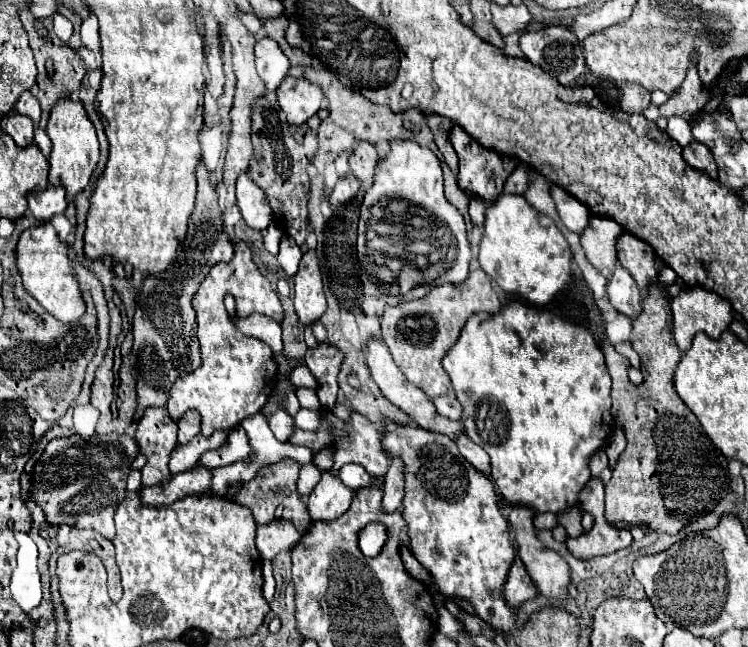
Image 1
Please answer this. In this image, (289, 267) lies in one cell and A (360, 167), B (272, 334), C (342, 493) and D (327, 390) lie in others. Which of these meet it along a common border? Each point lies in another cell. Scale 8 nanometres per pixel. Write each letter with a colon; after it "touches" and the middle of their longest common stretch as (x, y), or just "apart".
A: apart
B: apart
C: apart
D: apart

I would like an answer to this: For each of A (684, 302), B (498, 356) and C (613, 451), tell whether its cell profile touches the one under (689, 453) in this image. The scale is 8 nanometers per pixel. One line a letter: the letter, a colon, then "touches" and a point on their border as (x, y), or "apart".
A: touches (672, 327)
B: touches (611, 381)
C: touches (625, 446)

